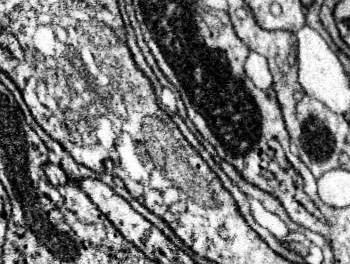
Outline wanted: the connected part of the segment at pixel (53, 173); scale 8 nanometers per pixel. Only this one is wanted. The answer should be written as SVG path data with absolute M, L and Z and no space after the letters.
M50 163L50 165L46 165L46 169L44 169L44 171L46 171L46 175L48 175L50 183L52 183L52 185L56 185L56 187L58 187L58 185L64 185L64 183L68 181L68 175L66 175L66 173L64 173L64 169L62 169L62 167L58 167L58 165L52 165L52 163Z

